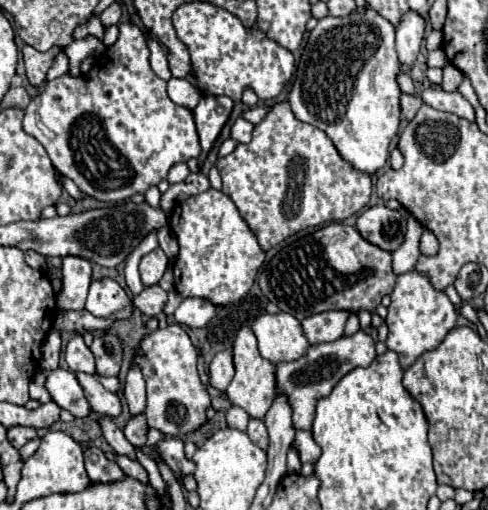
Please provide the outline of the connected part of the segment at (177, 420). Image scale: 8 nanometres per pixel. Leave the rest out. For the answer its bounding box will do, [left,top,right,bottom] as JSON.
[133,324,211,438]

